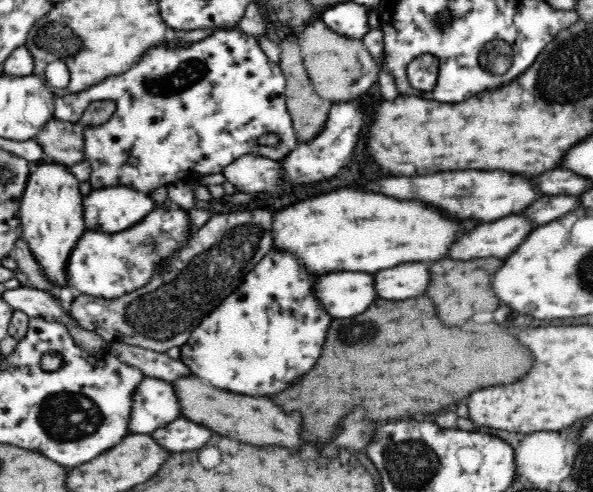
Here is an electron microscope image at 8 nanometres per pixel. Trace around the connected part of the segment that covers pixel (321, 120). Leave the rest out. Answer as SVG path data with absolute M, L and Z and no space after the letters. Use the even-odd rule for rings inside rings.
M289 39L286 41L280 41L281 43L281 59L279 61L280 69L286 78L285 100L290 119L292 120L293 133L298 144L312 141L312 139L318 137L326 121L328 121L329 111L333 106L333 103L320 97L318 92L314 90L312 81L306 71L301 49L296 39Z

